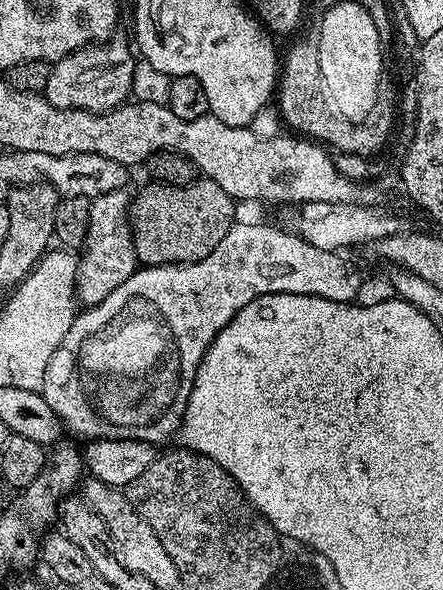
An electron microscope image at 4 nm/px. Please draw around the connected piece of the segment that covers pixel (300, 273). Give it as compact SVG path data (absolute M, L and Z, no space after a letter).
M237 222L232 225L230 234L226 234L226 238L222 238L222 242L218 242L218 246L214 246L214 250L210 250L210 254L206 254L206 258L193 264L157 264L141 267L133 276L126 278L126 282L122 282L122 286L118 286L118 290L114 290L114 294L110 294L110 298L102 298L102 302L85 307L72 321L70 330L66 330L66 338L62 338L58 350L54 350L54 358L50 358L50 362L46 366L42 394L46 398L50 410L54 410L61 425L67 431L69 428L76 436L84 436L85 441L140 440L144 444L153 446L164 444L171 436L173 439L180 431L180 424L184 421L184 411L190 398L190 390L194 386L196 371L206 350L211 346L213 338L235 318L238 310L242 310L242 306L246 306L256 296L265 296L266 294L310 294L318 298L330 298L330 302L342 302L343 304L351 304L355 301L362 272L359 272L350 261L343 260L340 256L343 255L339 251L318 250L318 246L310 246L300 236L294 236L280 226L275 228L272 224Z

